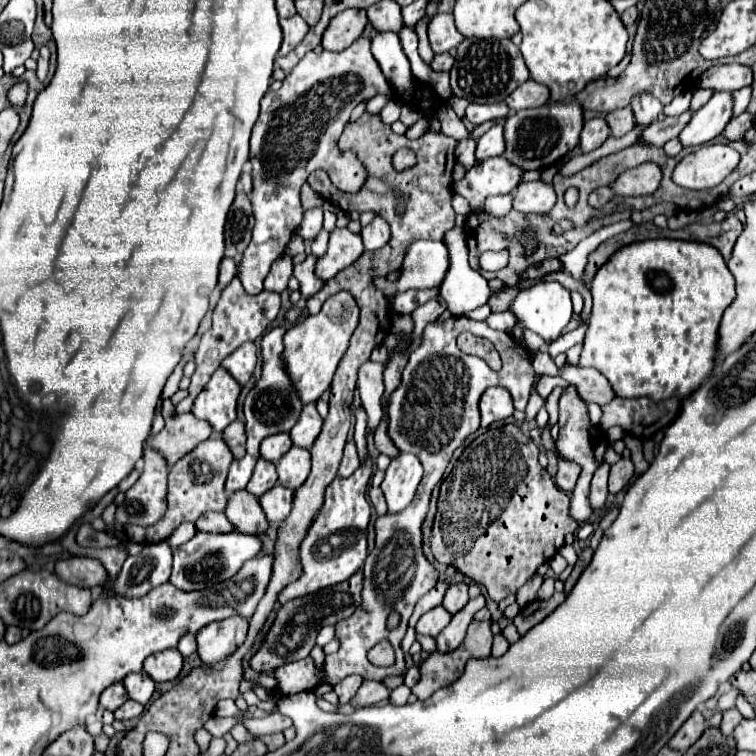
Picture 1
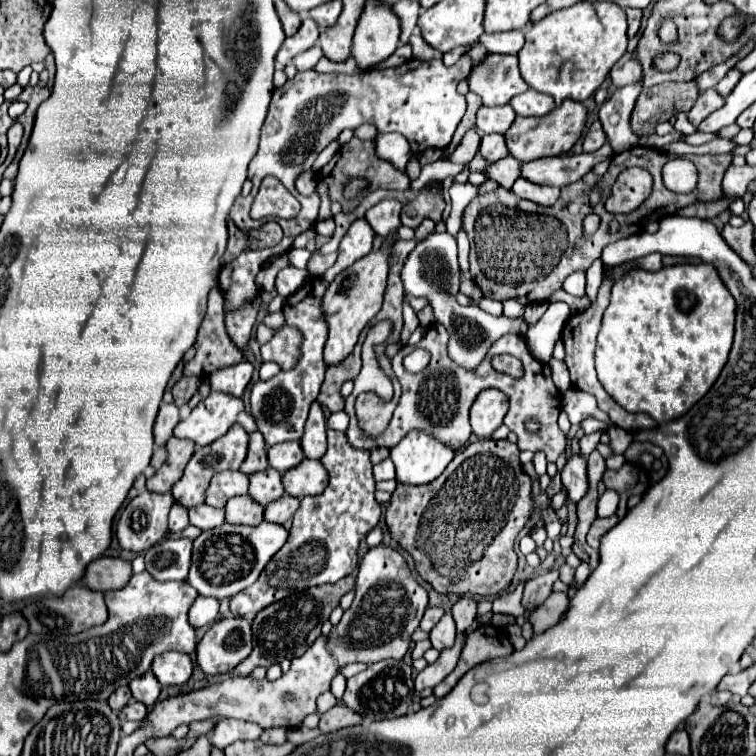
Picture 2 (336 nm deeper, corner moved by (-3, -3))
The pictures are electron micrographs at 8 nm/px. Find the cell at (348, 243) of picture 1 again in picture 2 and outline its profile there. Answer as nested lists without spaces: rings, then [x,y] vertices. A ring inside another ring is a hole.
[[[357,219],[349,227],[349,231],[345,233],[345,237],[343,237],[343,241],[339,245],[337,263],[323,275],[323,279],[333,281],[335,275],[339,275],[345,267],[349,267],[355,261],[359,261],[361,257],[365,257],[373,249],[373,239],[375,239],[375,233],[367,225],[367,221],[365,219]]]

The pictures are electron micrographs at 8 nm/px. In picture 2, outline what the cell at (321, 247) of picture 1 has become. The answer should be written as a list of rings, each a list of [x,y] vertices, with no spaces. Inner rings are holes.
[[[313,253],[313,257],[307,263],[307,271],[313,277],[321,277],[335,261],[337,261],[337,253],[331,253],[331,255],[317,255],[317,253]]]

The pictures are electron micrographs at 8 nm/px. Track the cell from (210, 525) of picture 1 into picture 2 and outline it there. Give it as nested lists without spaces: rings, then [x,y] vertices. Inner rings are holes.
[[[201,503],[201,505],[195,505],[193,509],[189,509],[189,521],[191,521],[191,525],[195,525],[203,531],[213,529],[225,521],[225,511],[213,509],[213,507]]]

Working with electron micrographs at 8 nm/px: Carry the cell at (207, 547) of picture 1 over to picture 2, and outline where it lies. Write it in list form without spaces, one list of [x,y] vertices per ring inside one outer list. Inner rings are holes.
[[[261,521],[257,527],[223,523],[215,529],[207,529],[193,541],[193,561],[187,581],[201,595],[217,599],[233,597],[255,583],[269,559],[285,545],[287,537],[289,531],[283,525],[273,525],[267,521]]]

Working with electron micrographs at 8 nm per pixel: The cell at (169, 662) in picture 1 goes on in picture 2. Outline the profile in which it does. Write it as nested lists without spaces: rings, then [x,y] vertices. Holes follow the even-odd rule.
[[[169,651],[169,653],[161,653],[153,659],[151,671],[155,673],[155,677],[159,679],[161,685],[183,685],[189,681],[189,677],[193,673],[193,663],[191,663],[189,655]]]

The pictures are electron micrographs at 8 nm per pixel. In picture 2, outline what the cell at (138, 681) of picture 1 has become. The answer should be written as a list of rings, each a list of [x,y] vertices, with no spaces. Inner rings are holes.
[[[147,671],[147,673],[141,675],[141,677],[135,677],[135,679],[129,683],[129,687],[131,687],[133,699],[135,699],[135,701],[141,701],[141,703],[147,705],[147,707],[155,705],[157,697],[159,697],[159,691],[161,691],[161,685],[159,685],[157,677],[153,675],[153,671]]]

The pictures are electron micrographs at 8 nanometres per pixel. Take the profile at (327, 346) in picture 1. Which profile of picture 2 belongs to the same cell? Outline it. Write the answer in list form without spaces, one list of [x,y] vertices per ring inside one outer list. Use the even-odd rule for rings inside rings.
[[[397,231],[391,233],[389,239],[383,241],[379,251],[371,251],[353,267],[343,269],[329,285],[325,297],[323,297],[323,309],[325,309],[325,319],[329,323],[329,339],[325,345],[325,363],[335,365],[341,363],[355,347],[357,337],[361,329],[377,315],[383,303],[383,293],[387,285],[387,275],[389,275],[389,257],[391,257],[391,247],[397,243]]]

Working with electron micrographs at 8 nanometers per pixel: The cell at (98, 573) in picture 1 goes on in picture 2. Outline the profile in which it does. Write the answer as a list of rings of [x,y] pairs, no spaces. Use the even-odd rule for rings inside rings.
[[[99,557],[89,563],[83,583],[93,591],[111,591],[125,587],[131,575],[133,569],[129,561],[123,561],[119,557]]]

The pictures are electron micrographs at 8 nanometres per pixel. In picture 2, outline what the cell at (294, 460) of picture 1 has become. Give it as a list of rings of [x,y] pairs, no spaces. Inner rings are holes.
[[[303,459],[301,465],[289,469],[283,475],[283,487],[293,497],[323,493],[327,481],[329,481],[327,469],[321,465],[321,461],[313,459]]]

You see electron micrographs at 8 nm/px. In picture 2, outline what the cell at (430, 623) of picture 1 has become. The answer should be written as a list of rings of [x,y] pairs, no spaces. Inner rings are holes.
[[[447,611],[447,613],[441,617],[441,621],[433,627],[433,631],[429,633],[429,639],[431,639],[433,647],[441,651],[441,649],[447,649],[447,647],[451,647],[451,645],[455,643],[455,635],[457,635],[457,631],[455,631],[455,621],[453,621],[453,617],[451,617],[451,611]]]

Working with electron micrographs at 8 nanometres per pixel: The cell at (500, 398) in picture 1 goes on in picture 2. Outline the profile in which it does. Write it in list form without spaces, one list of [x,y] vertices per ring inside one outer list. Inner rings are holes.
[[[485,389],[477,395],[471,407],[473,433],[483,439],[489,437],[501,423],[509,409],[509,399],[499,389]]]

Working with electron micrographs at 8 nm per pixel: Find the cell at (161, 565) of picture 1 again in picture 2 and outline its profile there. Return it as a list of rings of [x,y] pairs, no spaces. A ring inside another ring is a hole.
[[[185,537],[165,539],[145,553],[147,571],[157,581],[185,581],[189,575],[193,541]]]

